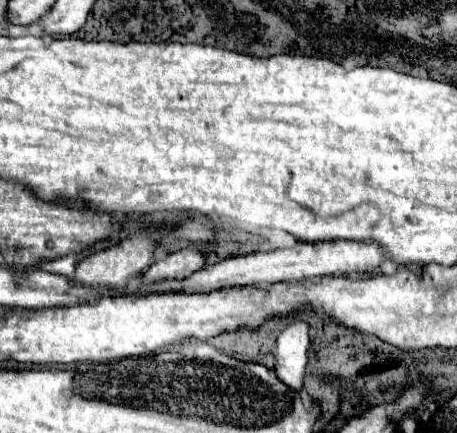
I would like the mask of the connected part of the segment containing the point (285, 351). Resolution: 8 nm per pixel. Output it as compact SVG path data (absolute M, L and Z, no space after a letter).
M295 319L277 339L275 351L275 375L291 389L303 387L305 365L309 349L309 323Z

